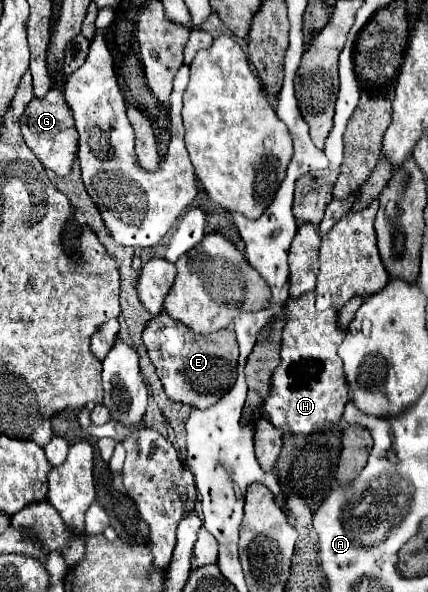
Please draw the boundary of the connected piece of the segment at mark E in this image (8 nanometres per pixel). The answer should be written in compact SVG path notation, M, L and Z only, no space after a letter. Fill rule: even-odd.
M167 312L151 318L147 330L143 332L143 342L147 346L149 358L161 378L165 392L171 400L189 404L193 408L209 408L223 394L229 392L231 380L237 380L237 358L239 348L235 340L235 332L231 328L211 332L209 336L199 336L187 330L181 322L173 320Z

